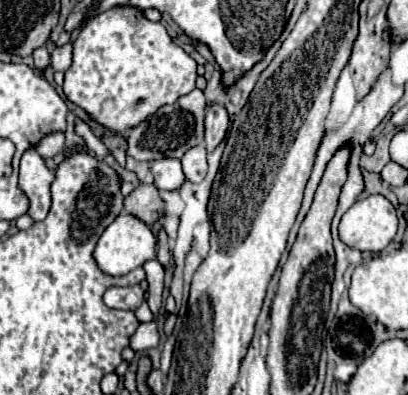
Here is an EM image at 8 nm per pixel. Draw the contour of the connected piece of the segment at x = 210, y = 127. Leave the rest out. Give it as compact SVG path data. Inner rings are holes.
M213 103L205 115L205 147L211 153L225 137L229 127L229 115L223 105Z

